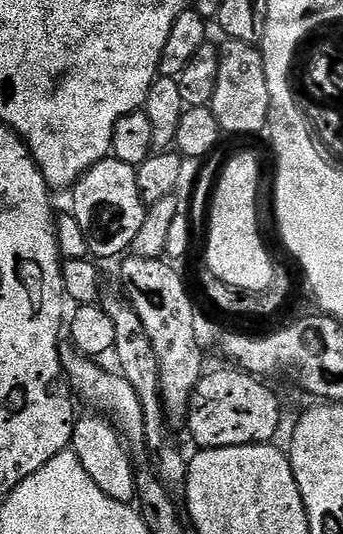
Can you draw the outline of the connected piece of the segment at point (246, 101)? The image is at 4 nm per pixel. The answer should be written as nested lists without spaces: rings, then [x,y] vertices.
[[[228,41],[219,51],[221,68],[217,70],[217,92],[213,92],[211,111],[217,116],[217,124],[224,135],[259,134],[268,129],[271,116],[271,82],[265,80],[263,51],[258,45],[249,42]]]

